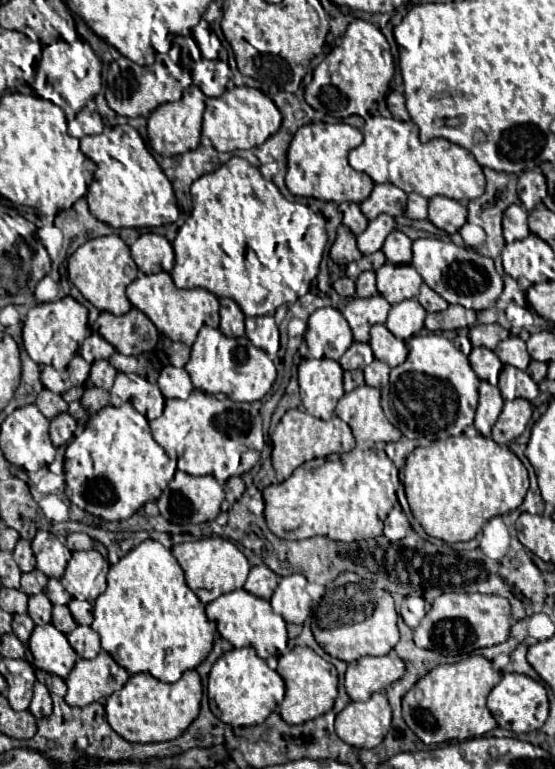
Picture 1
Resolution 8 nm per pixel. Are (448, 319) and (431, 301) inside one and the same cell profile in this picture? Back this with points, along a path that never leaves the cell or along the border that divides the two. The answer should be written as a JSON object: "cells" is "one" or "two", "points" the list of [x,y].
{"cells":"two","points":[[428,313],[442,312],[443,310],[446,310],[450,305]]}

